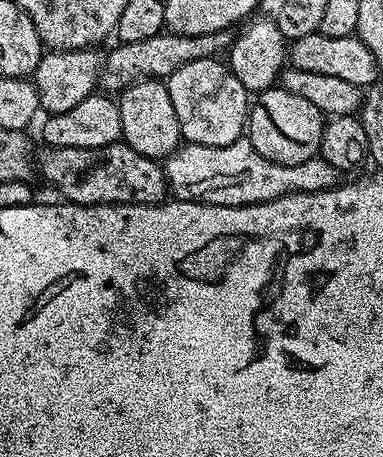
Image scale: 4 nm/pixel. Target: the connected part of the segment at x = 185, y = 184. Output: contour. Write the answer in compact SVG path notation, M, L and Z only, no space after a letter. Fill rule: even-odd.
M246 137L237 139L232 145L224 145L223 147L186 143L170 154L170 158L165 160L164 166L166 168L166 181L175 200L211 203L225 207L243 207L249 203L267 203L276 197L284 197L292 191L296 193L327 191L339 186L340 183L340 172L332 165L328 165L328 161L324 161L321 157L300 161L300 165L280 165L276 161L268 161L268 157L260 157L260 153L256 153L256 149L250 144L249 138Z

